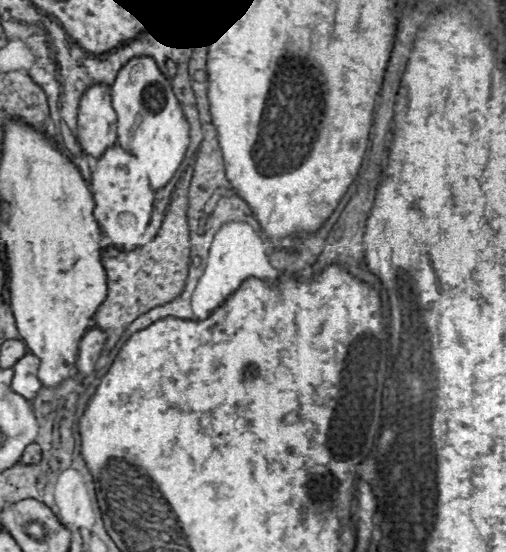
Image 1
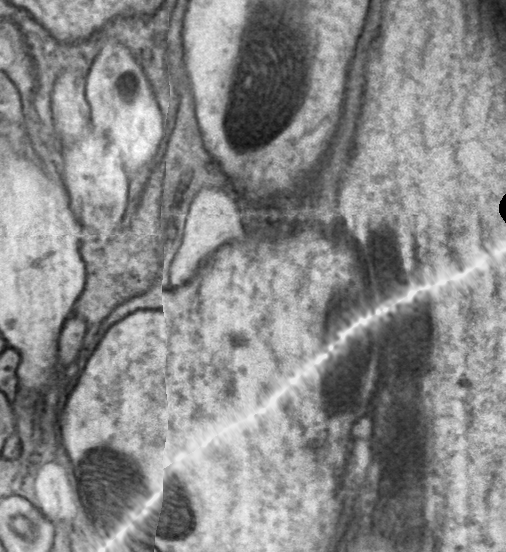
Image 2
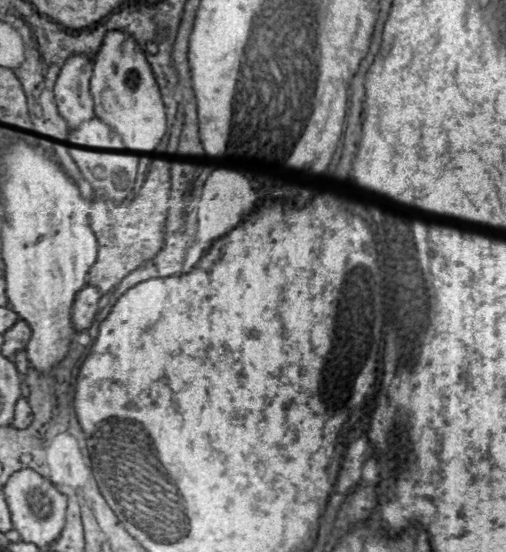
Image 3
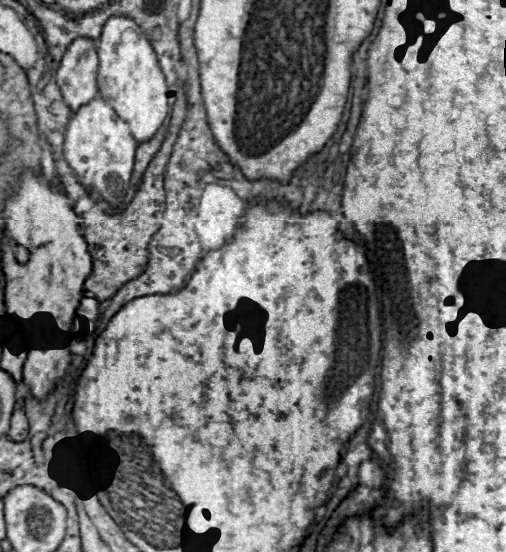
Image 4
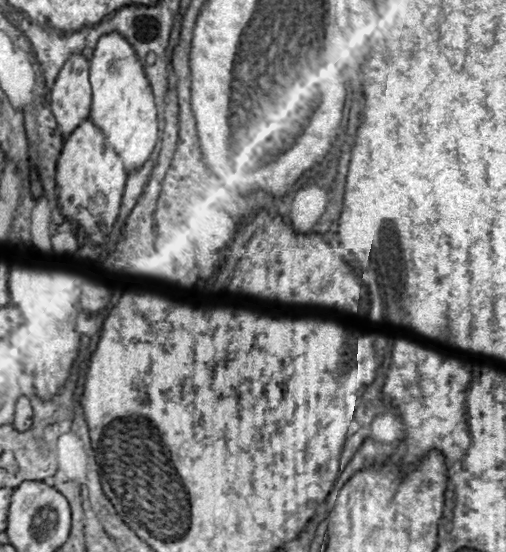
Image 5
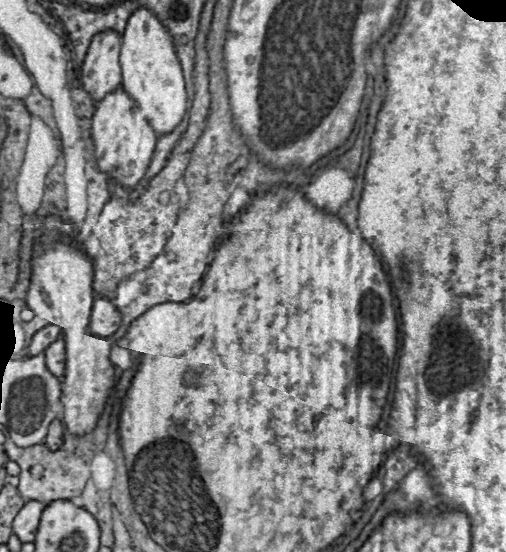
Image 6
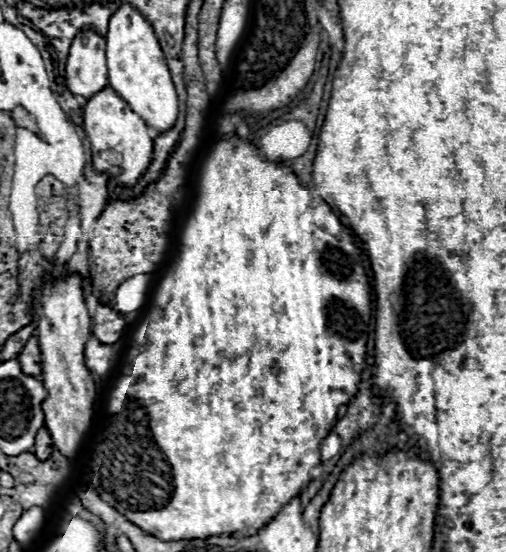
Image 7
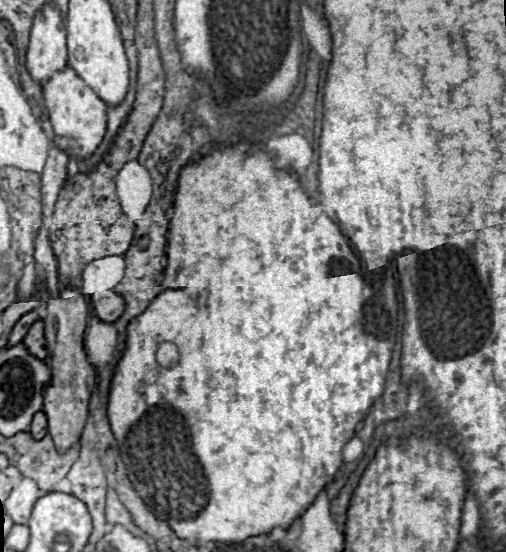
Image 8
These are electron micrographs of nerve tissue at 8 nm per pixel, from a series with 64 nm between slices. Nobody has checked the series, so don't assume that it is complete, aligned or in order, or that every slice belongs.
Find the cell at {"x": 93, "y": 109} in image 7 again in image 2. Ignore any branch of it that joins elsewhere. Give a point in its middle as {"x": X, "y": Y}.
{"x": 97, "y": 186}

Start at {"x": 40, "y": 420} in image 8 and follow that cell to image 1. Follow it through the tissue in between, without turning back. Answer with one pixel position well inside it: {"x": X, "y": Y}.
{"x": 32, "y": 456}

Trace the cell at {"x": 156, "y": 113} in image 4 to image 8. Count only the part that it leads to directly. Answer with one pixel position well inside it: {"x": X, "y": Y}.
{"x": 97, "y": 53}

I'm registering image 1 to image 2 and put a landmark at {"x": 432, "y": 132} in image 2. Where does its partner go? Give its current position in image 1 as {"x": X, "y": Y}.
{"x": 456, "y": 165}

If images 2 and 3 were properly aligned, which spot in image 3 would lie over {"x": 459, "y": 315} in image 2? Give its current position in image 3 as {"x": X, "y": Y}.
{"x": 458, "y": 302}

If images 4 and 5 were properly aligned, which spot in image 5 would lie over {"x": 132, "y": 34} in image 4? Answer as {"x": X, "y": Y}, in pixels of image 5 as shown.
{"x": 124, "y": 59}

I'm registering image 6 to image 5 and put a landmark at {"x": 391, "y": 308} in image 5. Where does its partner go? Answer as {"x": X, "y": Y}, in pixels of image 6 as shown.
{"x": 402, "y": 320}

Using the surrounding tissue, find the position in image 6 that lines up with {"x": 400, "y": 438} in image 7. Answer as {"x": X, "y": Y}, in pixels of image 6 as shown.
{"x": 438, "y": 485}

